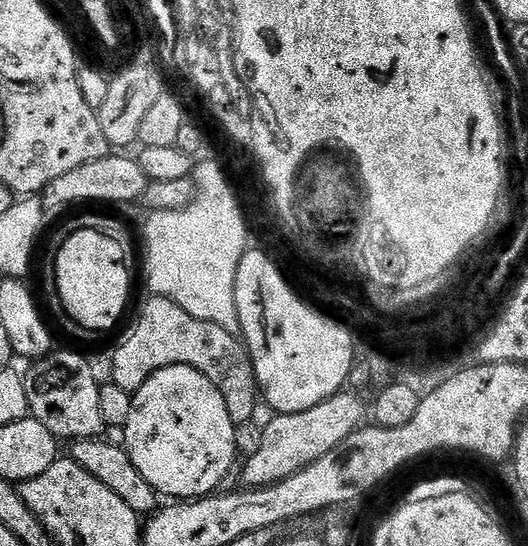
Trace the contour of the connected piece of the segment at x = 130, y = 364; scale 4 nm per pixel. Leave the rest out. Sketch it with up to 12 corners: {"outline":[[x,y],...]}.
{"outline":[[149,295],[112,352],[111,383],[134,394],[166,366],[218,386],[235,424],[258,402],[235,331]]}

